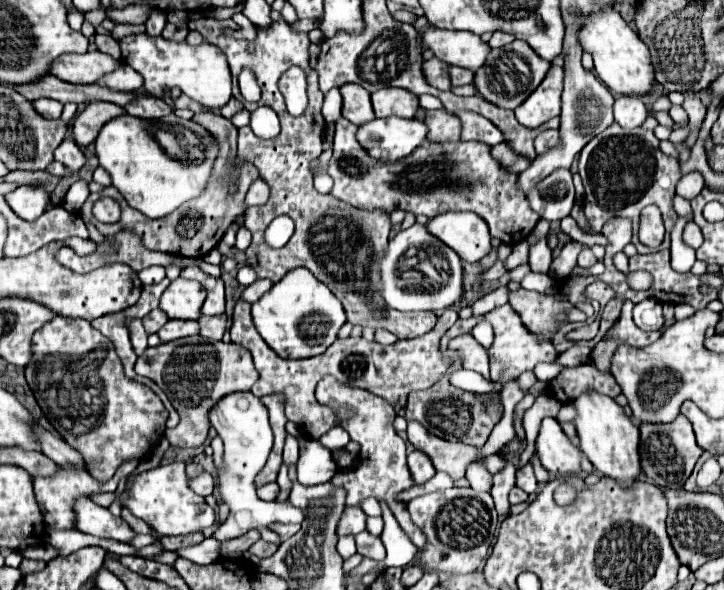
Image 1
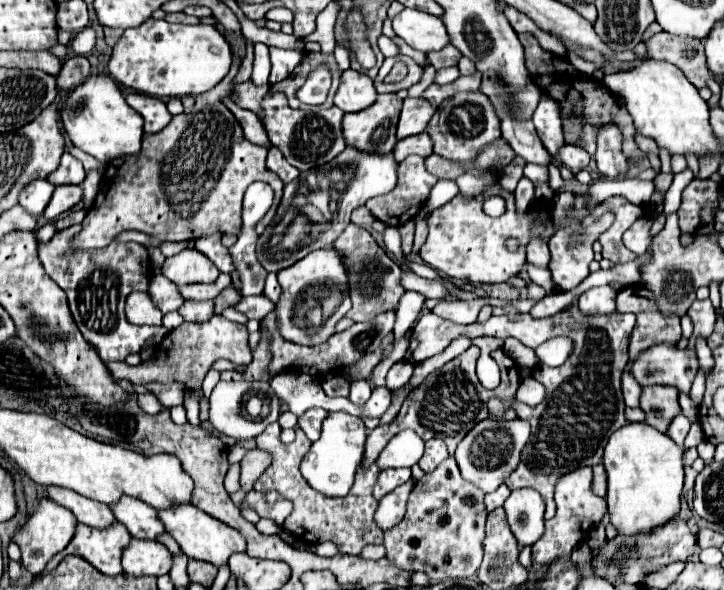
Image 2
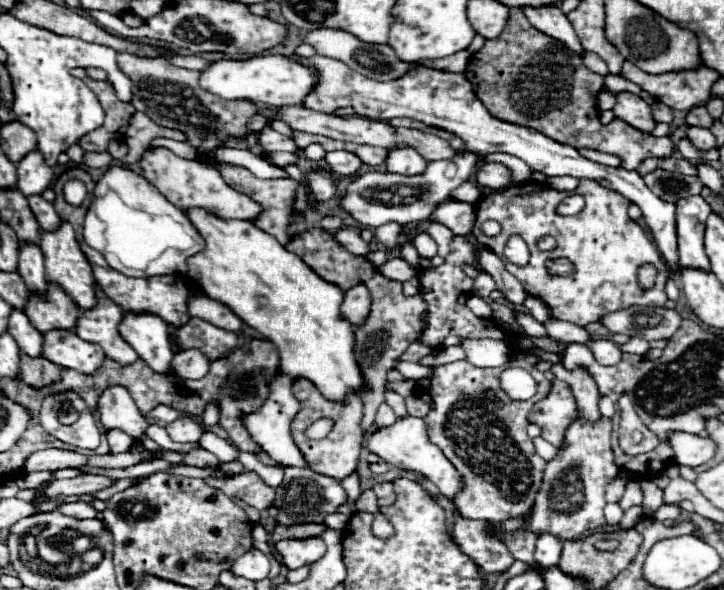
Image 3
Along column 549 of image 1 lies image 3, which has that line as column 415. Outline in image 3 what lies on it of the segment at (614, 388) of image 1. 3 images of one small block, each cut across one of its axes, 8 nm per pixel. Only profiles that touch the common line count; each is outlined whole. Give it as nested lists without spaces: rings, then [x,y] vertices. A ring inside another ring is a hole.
[[[520,350],[502,368],[476,368],[464,362],[454,362],[436,366],[430,380],[416,382],[414,394],[430,406],[430,412],[424,418],[428,438],[430,442],[436,442],[440,450],[444,450],[444,456],[452,462],[452,466],[456,466],[456,470],[460,470],[460,476],[464,478],[464,488],[454,498],[454,506],[464,518],[498,522],[510,516],[526,514],[534,504],[534,496],[542,484],[546,460],[534,452],[526,426],[532,406],[550,392],[550,380],[546,380],[542,372],[534,370],[536,362],[536,358]],[[512,366],[520,366],[530,374],[534,372],[538,392],[532,396],[532,406],[528,406],[526,400],[512,402],[512,406],[498,410],[482,396],[482,388],[496,388],[500,398],[506,402],[506,394],[500,390],[500,374]],[[448,432],[460,432],[460,438],[454,438]]]

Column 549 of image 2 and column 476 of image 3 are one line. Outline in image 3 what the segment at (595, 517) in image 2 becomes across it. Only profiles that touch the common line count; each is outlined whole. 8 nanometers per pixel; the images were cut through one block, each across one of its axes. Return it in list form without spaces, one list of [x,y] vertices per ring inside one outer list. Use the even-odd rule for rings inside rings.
[[[456,510],[450,536],[460,546],[460,550],[464,550],[464,554],[468,554],[484,572],[500,574],[510,568],[514,558],[498,538],[488,538],[484,528],[486,520],[462,518],[460,512]]]

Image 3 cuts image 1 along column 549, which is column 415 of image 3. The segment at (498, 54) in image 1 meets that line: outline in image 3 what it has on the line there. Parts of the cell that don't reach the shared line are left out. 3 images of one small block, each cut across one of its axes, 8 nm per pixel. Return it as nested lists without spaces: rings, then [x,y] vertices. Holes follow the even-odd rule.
[[[314,30],[304,38],[304,42],[314,46],[316,54],[340,60],[348,64],[352,70],[356,70],[358,74],[364,74],[366,78],[372,78],[378,82],[390,82],[390,80],[402,78],[410,68],[422,68],[418,62],[400,62],[400,58],[396,58],[396,52],[388,44],[372,46],[372,44],[360,42],[358,38],[352,38],[352,34],[344,30]]]

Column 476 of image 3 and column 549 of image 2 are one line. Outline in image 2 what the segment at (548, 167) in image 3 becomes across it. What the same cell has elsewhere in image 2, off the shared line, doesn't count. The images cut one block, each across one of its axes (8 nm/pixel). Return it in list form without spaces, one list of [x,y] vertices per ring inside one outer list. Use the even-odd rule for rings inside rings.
[[[542,96],[536,112],[534,112],[534,124],[538,130],[538,136],[544,144],[544,148],[556,156],[558,150],[564,146],[564,132],[562,132],[562,120],[560,120],[560,106],[548,96]]]

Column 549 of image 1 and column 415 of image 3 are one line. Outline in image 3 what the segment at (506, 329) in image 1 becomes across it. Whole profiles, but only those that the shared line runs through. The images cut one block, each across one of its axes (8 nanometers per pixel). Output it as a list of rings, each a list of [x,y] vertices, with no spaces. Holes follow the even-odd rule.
[[[416,340],[412,346],[408,346],[408,350],[400,356],[400,360],[402,362],[420,362],[424,356],[428,356],[428,354],[432,354],[434,352],[434,348],[430,348],[430,346],[426,346],[426,344],[422,344],[420,340]]]

